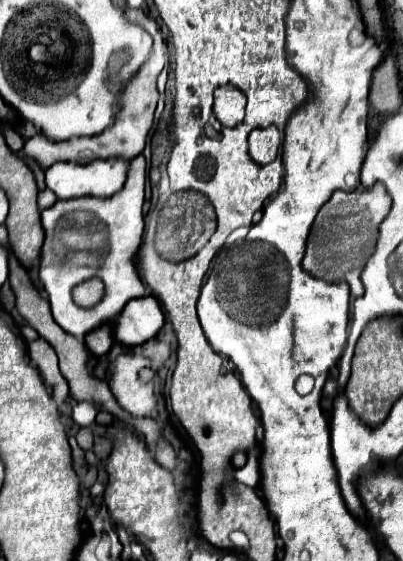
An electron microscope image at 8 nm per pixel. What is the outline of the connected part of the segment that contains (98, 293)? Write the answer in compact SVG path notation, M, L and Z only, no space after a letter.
M90 279L74 287L74 303L84 309L96 307L104 297L104 285L100 279Z

